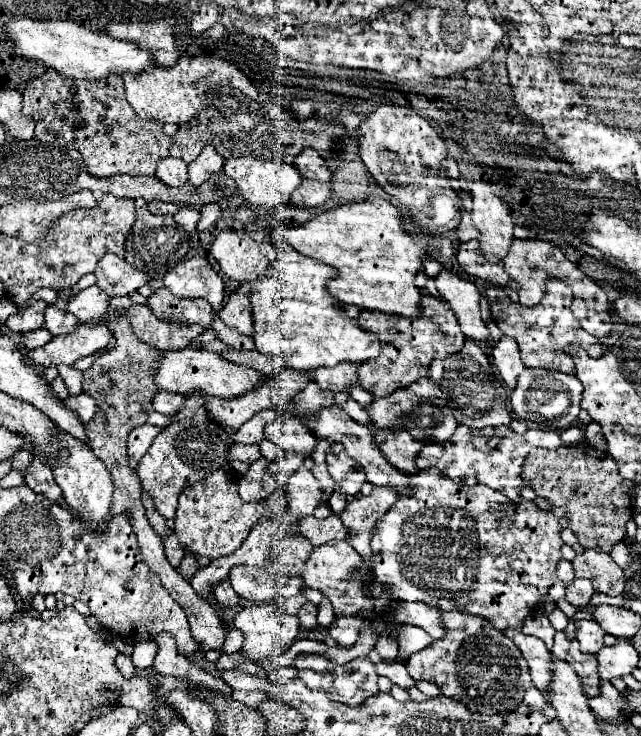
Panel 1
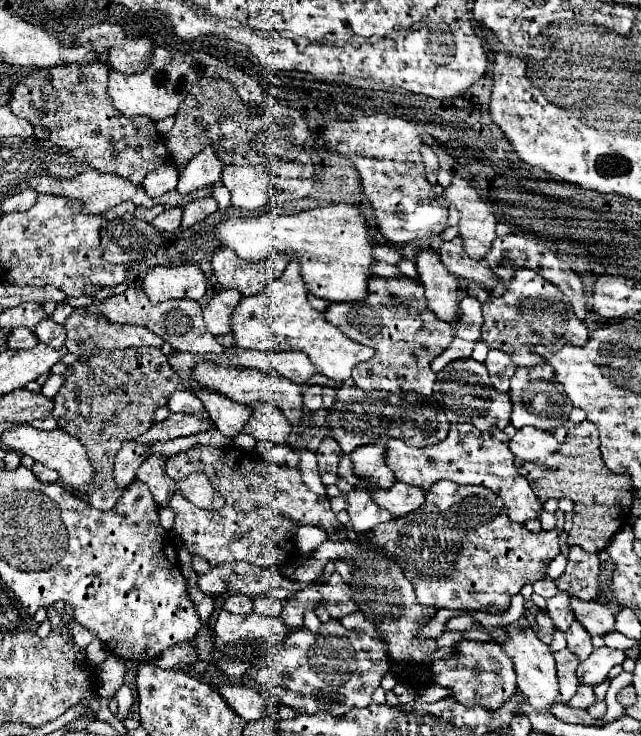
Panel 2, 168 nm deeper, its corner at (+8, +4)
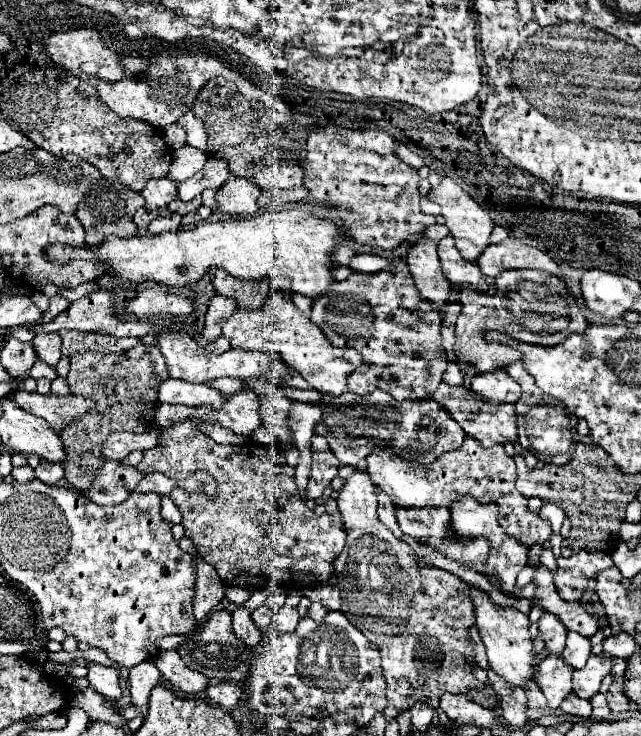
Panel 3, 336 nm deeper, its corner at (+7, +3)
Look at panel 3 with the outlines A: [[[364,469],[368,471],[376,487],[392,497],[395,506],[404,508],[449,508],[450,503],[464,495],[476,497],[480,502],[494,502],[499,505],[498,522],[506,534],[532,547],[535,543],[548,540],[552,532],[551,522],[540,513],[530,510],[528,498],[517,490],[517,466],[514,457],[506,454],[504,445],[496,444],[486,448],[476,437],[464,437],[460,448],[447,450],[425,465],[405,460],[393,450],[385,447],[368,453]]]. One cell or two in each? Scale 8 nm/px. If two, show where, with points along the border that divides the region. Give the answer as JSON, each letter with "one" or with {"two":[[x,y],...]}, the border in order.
{"A":"one"}

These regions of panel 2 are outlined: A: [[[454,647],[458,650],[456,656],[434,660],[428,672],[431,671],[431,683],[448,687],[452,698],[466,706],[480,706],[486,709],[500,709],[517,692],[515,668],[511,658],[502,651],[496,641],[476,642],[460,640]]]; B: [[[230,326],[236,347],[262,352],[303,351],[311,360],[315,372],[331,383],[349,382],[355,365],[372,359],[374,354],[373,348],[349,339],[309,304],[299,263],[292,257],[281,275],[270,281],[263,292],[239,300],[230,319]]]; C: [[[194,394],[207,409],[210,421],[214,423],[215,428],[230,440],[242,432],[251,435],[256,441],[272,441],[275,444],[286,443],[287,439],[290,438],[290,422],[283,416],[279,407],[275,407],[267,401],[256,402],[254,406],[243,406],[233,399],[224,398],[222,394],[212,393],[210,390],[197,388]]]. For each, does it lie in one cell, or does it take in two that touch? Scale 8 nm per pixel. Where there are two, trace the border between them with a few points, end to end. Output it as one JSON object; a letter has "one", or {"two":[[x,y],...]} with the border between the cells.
{"A":"one","B":"one","C":{"two":[[251,406],[250,416],[242,427],[242,431]]}}

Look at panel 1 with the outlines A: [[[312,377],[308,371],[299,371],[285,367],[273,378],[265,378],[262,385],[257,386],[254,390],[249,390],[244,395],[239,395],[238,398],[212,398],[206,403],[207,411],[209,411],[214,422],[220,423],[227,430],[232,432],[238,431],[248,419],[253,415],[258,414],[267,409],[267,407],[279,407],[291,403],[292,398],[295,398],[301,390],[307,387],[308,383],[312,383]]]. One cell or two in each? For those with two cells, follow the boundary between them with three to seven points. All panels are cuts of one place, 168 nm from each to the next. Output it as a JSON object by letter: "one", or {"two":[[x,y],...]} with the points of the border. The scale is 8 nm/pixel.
{"A":"one"}

